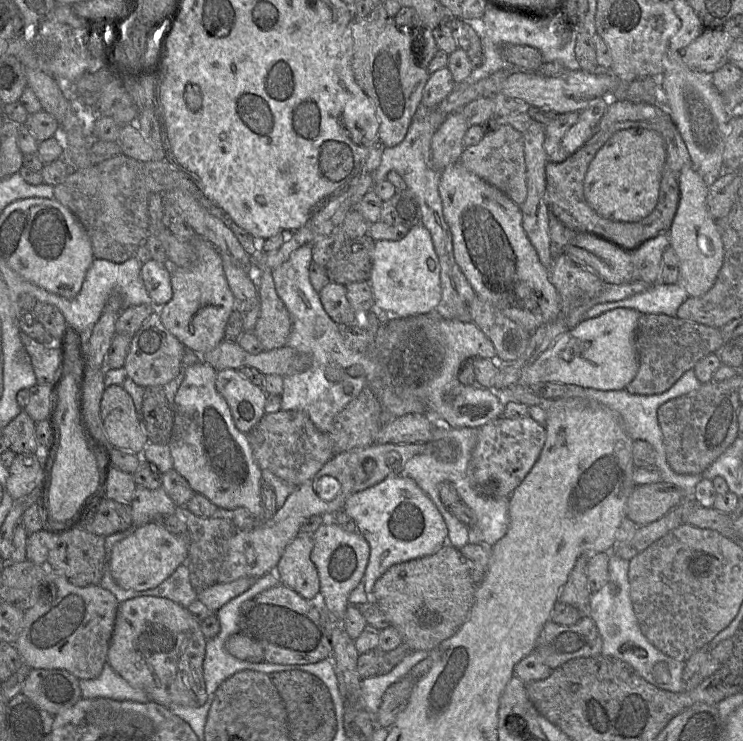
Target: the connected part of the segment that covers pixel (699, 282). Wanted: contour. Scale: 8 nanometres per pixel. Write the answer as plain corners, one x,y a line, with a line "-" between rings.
691,165
684,166
677,175
679,202
672,224
668,231
670,246
679,260
677,284
682,286
688,296
705,294
715,283
723,264
724,248
716,220
709,214
706,199
708,180

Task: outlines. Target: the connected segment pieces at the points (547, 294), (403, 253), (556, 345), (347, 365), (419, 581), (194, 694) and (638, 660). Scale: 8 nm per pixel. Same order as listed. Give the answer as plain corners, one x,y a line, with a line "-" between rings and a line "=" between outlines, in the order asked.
460,162
441,171
439,193
444,218
452,234
455,261
476,296
495,306
530,333
556,319
560,312
560,297
550,282
549,269
540,262
522,227
520,208
499,189
469,172
=
416,225
399,241
375,241
369,283
374,308
382,314
406,318
433,312
442,292
440,265
429,231
=
617,308
595,318
582,320
561,334
521,375
518,383
532,387
538,383
556,382
597,390
622,390
634,379
639,362
636,331
641,313
=
304,244
293,251
289,258
272,270
274,286
279,298
284,303
291,318
291,331
286,346
306,353
311,358
310,366
303,372
284,377
281,394
281,410
300,410
305,412
319,431
331,433
335,417
380,373
380,359
377,349
371,342
366,351
357,351
346,346
340,333
339,325
325,312
319,293
314,290
309,278
309,266
312,263
312,245
=
446,544
435,553
391,566
374,584
372,601
411,651
431,651
467,619
476,585
460,550
=
154,596
135,597
120,603
118,606
114,630
108,649
107,662
115,670
115,672
124,678
132,687
144,691
150,698
149,702
158,703
166,708
168,708
171,704
199,707
202,706
207,699
205,680
203,676
203,661
206,652
206,642
207,639
201,631
200,622
192,616
187,608
167,598
=
611,554
607,583
590,595
586,614
594,621
602,638
601,655
614,657
629,664
643,679
659,689
682,692
685,662
671,658
655,648
639,628
630,598
629,564
628,560

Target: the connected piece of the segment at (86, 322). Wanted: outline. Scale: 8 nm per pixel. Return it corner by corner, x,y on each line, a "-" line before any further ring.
132,257
122,263
114,263
106,259
95,258
91,266
87,270
82,287
75,298
67,299
44,289
44,292
46,294
55,298
55,299
50,299
51,302
46,301
46,303
54,305
62,312
67,322
67,325
70,328
71,335
74,336
82,335
80,332
91,329
95,325
95,323
99,320
106,305
106,302
113,291
117,291
121,294
122,310
129,306
135,306
141,304
154,305
141,278
140,268
142,264
143,263
141,263
136,257

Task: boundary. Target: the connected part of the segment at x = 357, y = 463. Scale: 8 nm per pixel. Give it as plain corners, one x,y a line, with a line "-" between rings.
444,439
402,445
374,443
335,454
313,477
312,489
316,490
316,496
320,496
319,504
328,505
330,514
334,515
342,509
351,495
372,487
386,478
400,475
408,460
422,453
436,455
445,462
453,461
456,457
454,446

